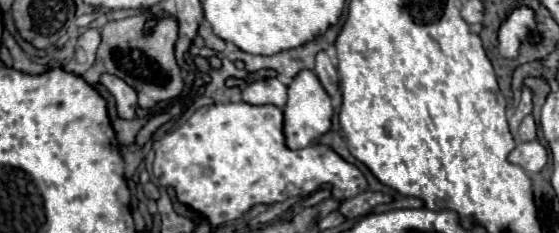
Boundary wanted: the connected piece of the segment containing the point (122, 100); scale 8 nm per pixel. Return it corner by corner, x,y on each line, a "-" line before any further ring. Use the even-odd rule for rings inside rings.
103,74
101,76
101,84
115,96
115,100
117,100
117,114
121,118
135,118
137,92
125,80
119,80
113,74

